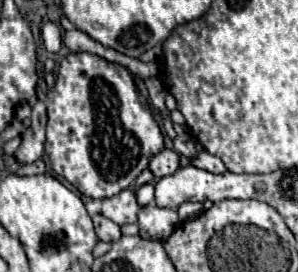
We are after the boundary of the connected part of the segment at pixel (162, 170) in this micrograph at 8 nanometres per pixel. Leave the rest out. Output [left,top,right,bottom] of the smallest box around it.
[150,150,180,178]

